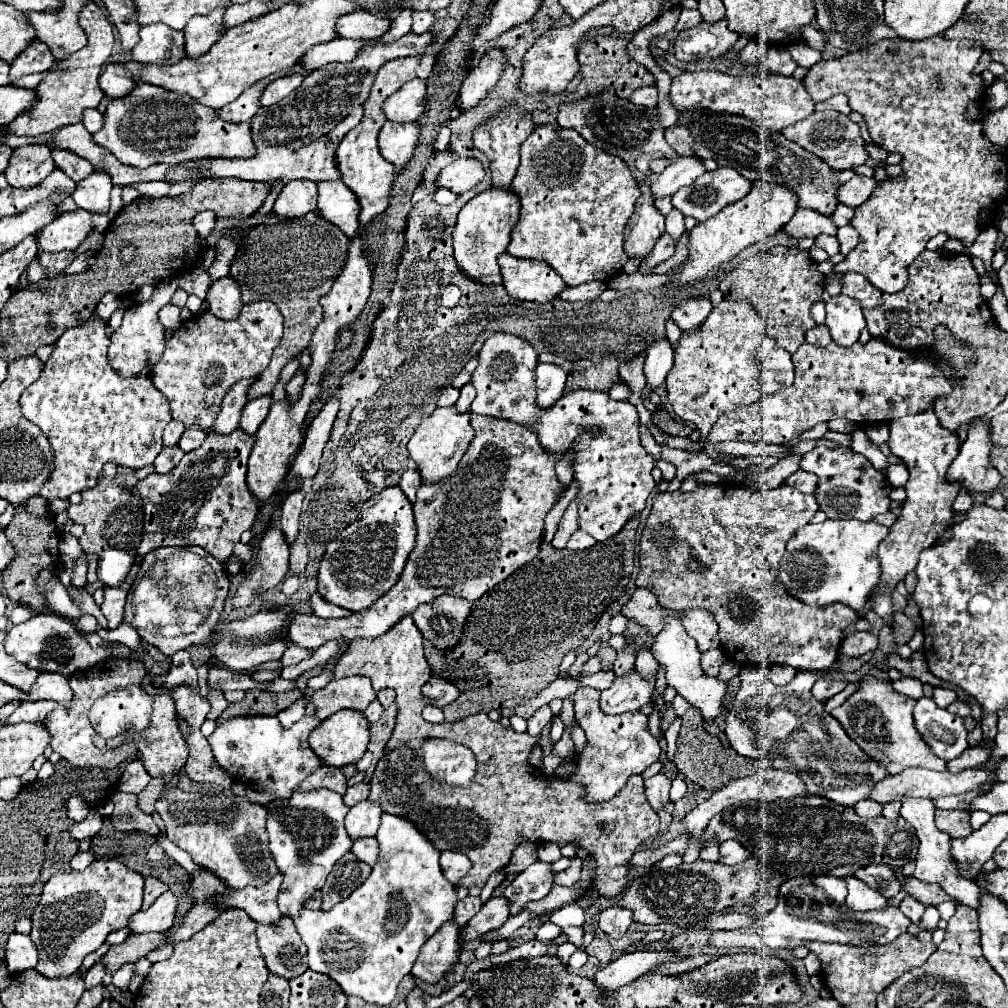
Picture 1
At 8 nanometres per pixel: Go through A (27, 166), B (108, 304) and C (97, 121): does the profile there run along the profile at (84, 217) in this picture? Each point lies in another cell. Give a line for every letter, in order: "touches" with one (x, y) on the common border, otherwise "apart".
A: apart
B: apart
C: apart

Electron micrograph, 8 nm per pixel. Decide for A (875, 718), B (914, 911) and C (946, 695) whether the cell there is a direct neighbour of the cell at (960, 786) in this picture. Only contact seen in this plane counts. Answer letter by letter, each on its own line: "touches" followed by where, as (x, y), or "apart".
A: touches (920, 767)
B: apart
C: apart

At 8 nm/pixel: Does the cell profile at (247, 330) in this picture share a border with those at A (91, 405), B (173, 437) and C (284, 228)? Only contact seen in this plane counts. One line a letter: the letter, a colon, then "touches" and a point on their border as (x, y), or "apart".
A: touches (162, 395)
B: touches (179, 422)
C: touches (282, 328)

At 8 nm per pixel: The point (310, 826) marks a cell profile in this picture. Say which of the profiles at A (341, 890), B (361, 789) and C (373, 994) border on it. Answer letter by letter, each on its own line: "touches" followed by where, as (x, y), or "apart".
A: touches (331, 868)
B: touches (344, 802)
C: touches (298, 913)

